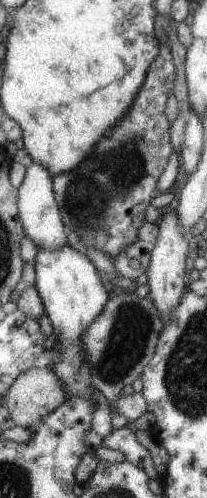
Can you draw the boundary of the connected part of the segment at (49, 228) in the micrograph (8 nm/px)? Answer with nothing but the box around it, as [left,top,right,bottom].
[17,163,68,251]

